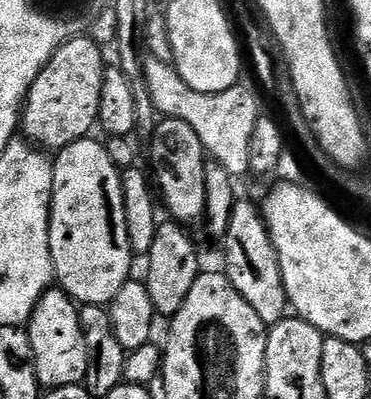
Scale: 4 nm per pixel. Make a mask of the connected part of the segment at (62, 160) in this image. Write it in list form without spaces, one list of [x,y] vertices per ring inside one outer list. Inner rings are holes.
[[[86,138],[60,148],[53,160],[53,198],[51,199],[51,225],[49,226],[49,250],[55,267],[58,287],[80,305],[109,306],[121,294],[121,288],[132,279],[131,243],[127,223],[117,210],[117,199],[123,195],[123,177],[120,169],[110,160],[108,149],[95,138]]]

